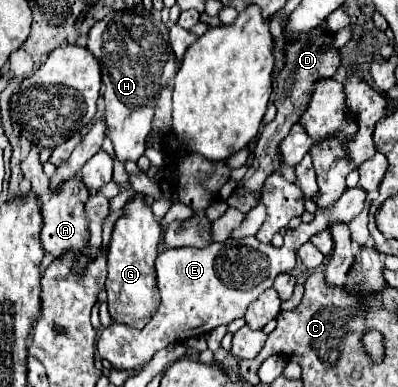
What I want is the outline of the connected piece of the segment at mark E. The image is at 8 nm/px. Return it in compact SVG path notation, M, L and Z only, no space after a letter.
M353 187L347 189L331 207L317 207L315 219L311 223L301 223L297 229L287 229L283 247L261 243L255 237L243 237L211 243L203 249L159 249L155 269L161 305L157 313L141 331L125 325L111 325L103 329L97 341L101 359L107 359L115 371L141 369L159 349L183 343L189 337L205 335L219 325L229 325L231 321L243 317L249 303L267 291L277 275L293 271L297 249L303 243L307 243L319 231L329 231L335 223L353 221L363 211L365 197L367 193L363 189Z

